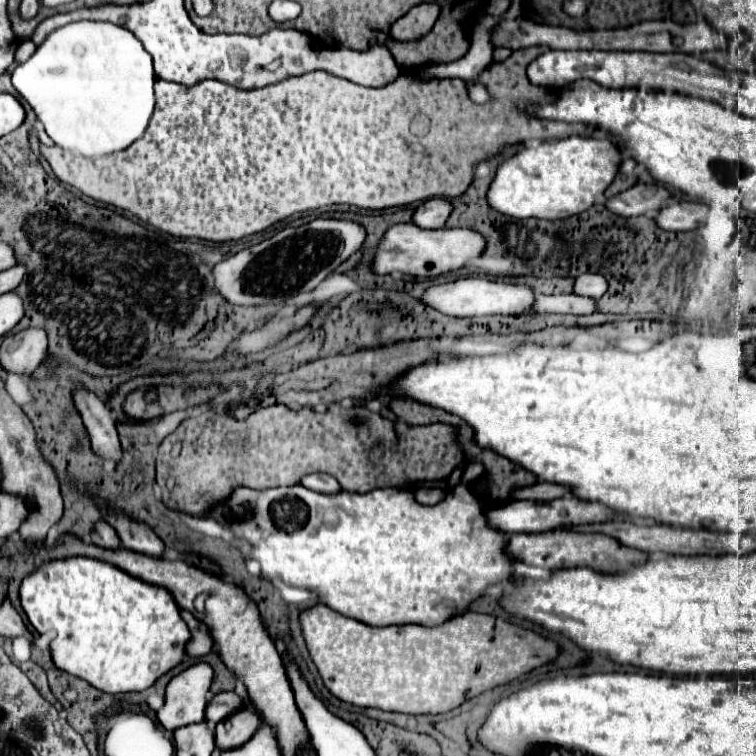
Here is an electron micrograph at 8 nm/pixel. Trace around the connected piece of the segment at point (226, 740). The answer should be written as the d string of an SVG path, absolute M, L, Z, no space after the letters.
M242 707L240 711L236 711L236 715L230 715L216 725L216 743L220 749L240 747L256 733L260 725L260 715L256 715L256 711L248 707Z

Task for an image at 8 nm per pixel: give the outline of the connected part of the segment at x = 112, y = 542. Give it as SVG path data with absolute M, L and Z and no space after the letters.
M106 521L96 523L96 527L92 529L92 543L98 547L106 547L106 549L118 549L120 547L120 539L118 539L116 531Z

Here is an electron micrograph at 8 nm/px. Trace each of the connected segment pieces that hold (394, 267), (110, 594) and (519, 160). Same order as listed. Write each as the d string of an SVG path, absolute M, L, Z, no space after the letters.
M400 223L386 231L374 257L374 273L388 275L392 271L408 273L414 277L438 277L462 269L466 261L482 255L486 241L472 229L420 229L414 223Z
M68 557L68 559L58 559L58 561L48 561L48 563L42 563L32 575L28 575L24 581L22 581L22 587L20 587L20 601L22 601L22 607L24 607L24 613L28 615L28 621L32 623L32 627L42 635L42 633L48 633L48 631L54 631L56 637L50 641L50 655L52 655L52 661L56 663L58 669L62 671L68 671L70 675L76 675L84 681L88 681L92 687L104 691L104 693L128 693L128 691L144 691L148 687L152 687L162 675L166 675L168 671L172 671L176 665L180 665L186 657L186 645L188 645L188 639L190 639L190 631L188 631L188 625L184 623L184 619L180 617L180 609L176 607L176 601L172 599L172 595L168 595L168 589L164 587L152 587L128 573L124 573L122 569L110 565L110 563L104 563L104 561L98 561L98 559L88 559L88 557Z
M568 137L522 147L498 167L488 189L488 203L516 219L566 219L588 211L608 189L622 163L620 149L610 139Z

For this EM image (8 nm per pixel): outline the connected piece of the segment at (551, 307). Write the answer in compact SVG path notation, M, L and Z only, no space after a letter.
M542 295L536 299L536 307L532 311L524 311L524 315L530 313L572 313L572 315L588 315L596 311L596 301L580 295Z

